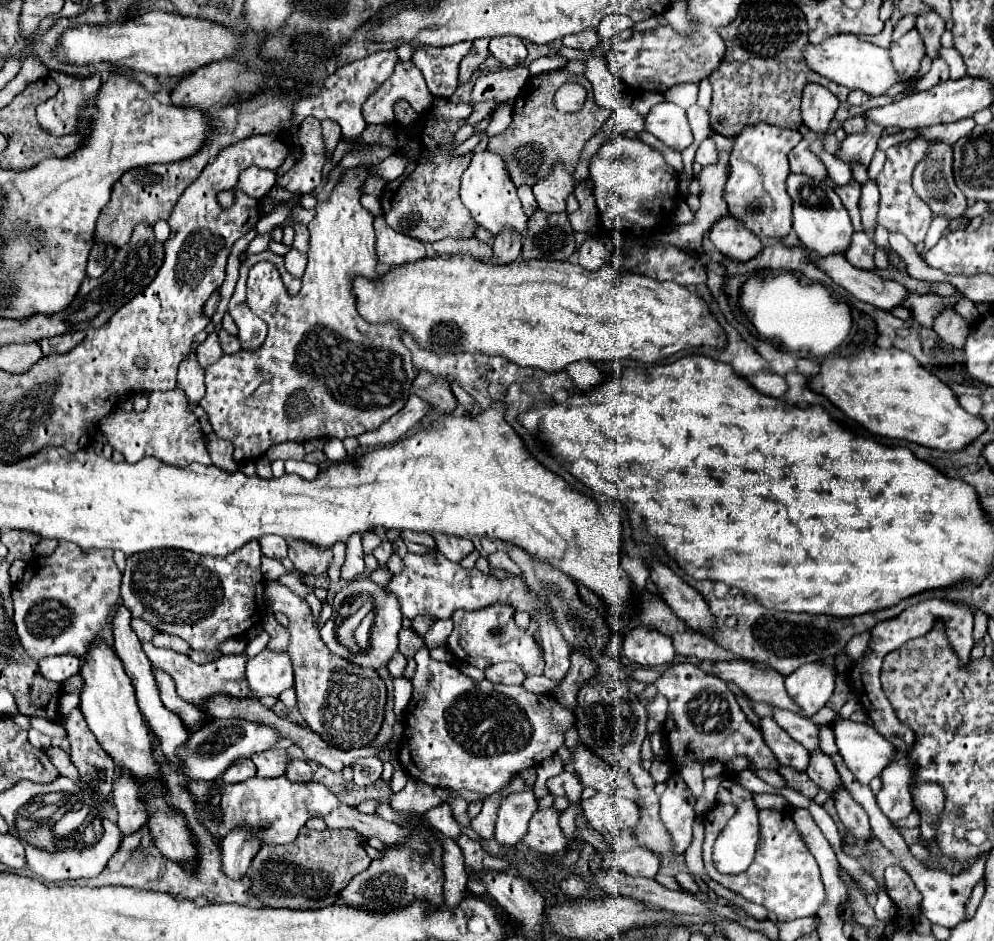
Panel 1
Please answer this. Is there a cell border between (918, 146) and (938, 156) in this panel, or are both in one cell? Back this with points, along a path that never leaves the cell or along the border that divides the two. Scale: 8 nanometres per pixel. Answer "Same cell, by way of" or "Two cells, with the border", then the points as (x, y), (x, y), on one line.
Two cells, with the border (934, 142), (934, 146), (930, 148), (929, 154), (916, 166), (912, 176), (912, 186), (915, 193), (929, 205), (934, 216)

